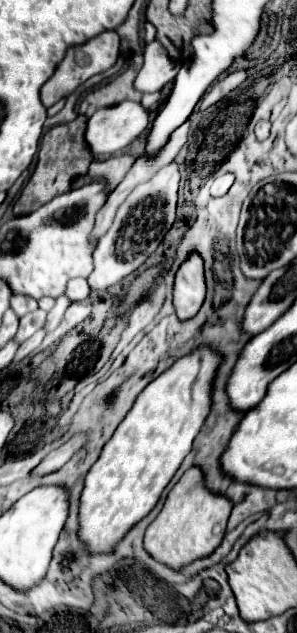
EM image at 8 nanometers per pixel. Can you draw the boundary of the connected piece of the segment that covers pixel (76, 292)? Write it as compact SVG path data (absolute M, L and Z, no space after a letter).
M74 278L74 280L70 280L70 284L66 286L66 292L64 292L64 294L68 296L70 302L80 302L80 300L88 298L90 288L88 288L88 284L86 284L84 278Z

